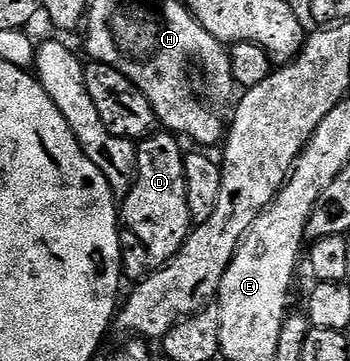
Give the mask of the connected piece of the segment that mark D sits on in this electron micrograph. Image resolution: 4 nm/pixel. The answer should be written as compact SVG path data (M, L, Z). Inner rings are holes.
M156 130L149 136L143 137L138 141L135 153L137 154L137 166L135 167L135 181L133 186L129 190L129 194L124 200L121 201L121 239L123 242L123 270L126 279L131 282L138 282L145 279L147 276L152 276L154 272L161 271L174 256L183 249L183 243L191 235L191 229L193 227L191 223L191 215L189 214L189 198L187 197L187 191L185 190L185 162L183 161L185 155L185 148L182 148L180 137L166 131Z

